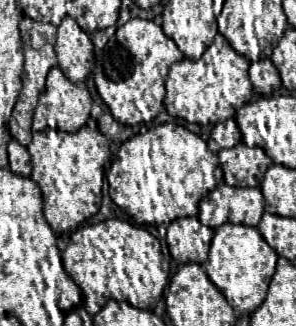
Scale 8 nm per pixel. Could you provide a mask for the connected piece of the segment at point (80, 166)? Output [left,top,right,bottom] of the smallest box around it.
[27,125,109,235]

